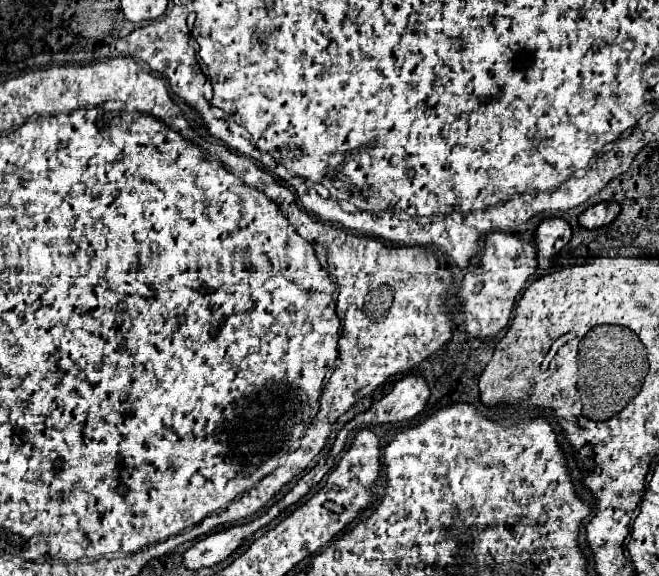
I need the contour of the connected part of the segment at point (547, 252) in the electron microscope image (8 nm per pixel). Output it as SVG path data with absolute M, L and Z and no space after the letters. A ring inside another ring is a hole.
M561 218L543 220L535 232L535 244L539 248L539 268L553 266L553 258L571 242L571 226Z

